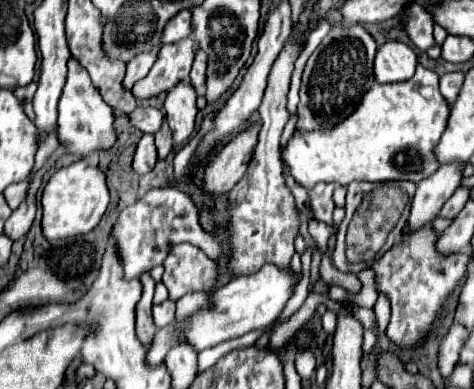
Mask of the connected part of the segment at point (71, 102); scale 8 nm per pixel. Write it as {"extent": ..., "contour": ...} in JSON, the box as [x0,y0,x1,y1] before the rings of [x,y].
{"extent":[57,59,117,157],"contour":[[[69,59],[69,75],[59,101],[59,121],[57,121],[59,141],[67,145],[69,153],[77,153],[83,157],[99,149],[109,149],[117,139],[113,121],[115,121],[113,109],[103,101],[99,89],[91,83],[87,69],[77,65],[75,59]]]}

